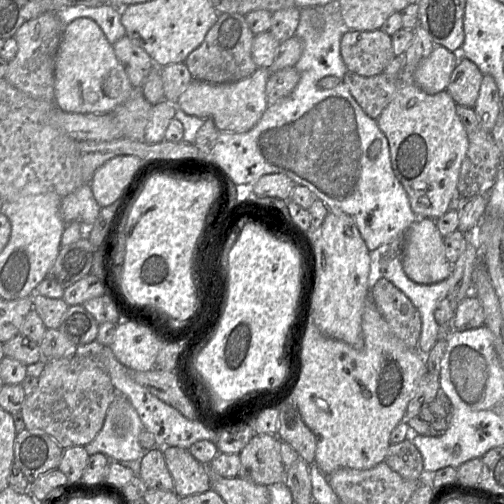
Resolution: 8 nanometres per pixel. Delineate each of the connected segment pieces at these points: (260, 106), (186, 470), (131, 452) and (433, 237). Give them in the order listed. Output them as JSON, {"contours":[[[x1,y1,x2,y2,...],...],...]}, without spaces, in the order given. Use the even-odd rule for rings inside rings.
{"contours":[[[258,68,251,76,238,82,216,84,193,80,180,95,176,105,178,109,183,110,187,115,213,121,219,132,245,133,250,131,259,122,268,108,266,85,269,76,269,68]],[[168,446,162,450,173,479,174,492,179,497,201,494,211,489,207,466,197,461,187,449]],[[117,394,107,410,100,432,84,448,89,456,102,453,110,461,120,463,141,459,146,452,139,443,143,429,136,409,125,396]],[[419,218,404,235,402,264,406,275,418,284,434,284,453,272,445,256,443,236,436,220]]]}

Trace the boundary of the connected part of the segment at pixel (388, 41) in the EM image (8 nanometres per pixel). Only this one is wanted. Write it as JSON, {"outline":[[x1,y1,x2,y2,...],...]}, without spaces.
{"outline":[[380,29,349,30,342,36,340,47,347,69,364,77,381,74,396,57,391,36]]}

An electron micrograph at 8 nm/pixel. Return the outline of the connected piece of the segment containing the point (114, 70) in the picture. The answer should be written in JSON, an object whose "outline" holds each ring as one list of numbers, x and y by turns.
{"outline":[[80,17,64,27,55,58,55,106,64,112,111,113,131,95,132,86,113,45,91,18]]}

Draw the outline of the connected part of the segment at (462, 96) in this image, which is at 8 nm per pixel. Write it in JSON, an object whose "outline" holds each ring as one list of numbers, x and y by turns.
{"outline":[[460,56,453,70,446,91,456,104,474,108,479,96,483,74,475,63]]}

